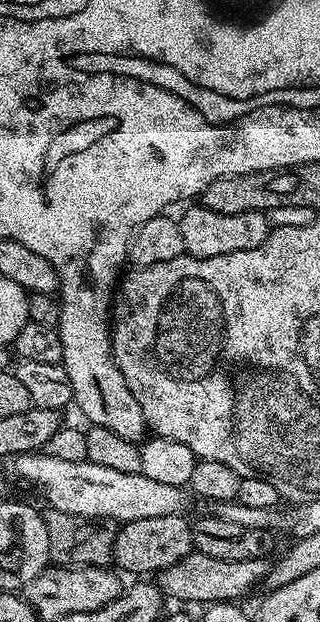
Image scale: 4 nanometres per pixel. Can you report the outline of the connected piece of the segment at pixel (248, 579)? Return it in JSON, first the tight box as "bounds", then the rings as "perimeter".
{"bounds":[157,550,269,603],"perimeter":[[[191,550],[181,557],[177,565],[169,565],[164,571],[158,572],[157,586],[168,600],[176,599],[179,603],[235,603],[243,601],[247,594],[258,583],[266,580],[269,563],[266,558],[246,559],[245,561],[221,561],[217,557],[209,557],[209,553]]]}

